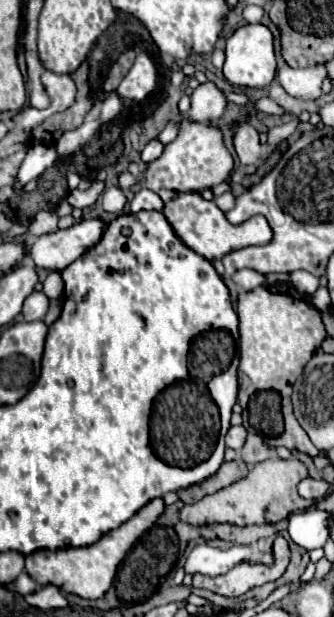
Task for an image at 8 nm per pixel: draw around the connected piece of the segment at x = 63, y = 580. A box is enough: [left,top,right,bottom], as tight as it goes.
[26,499,164,599]

